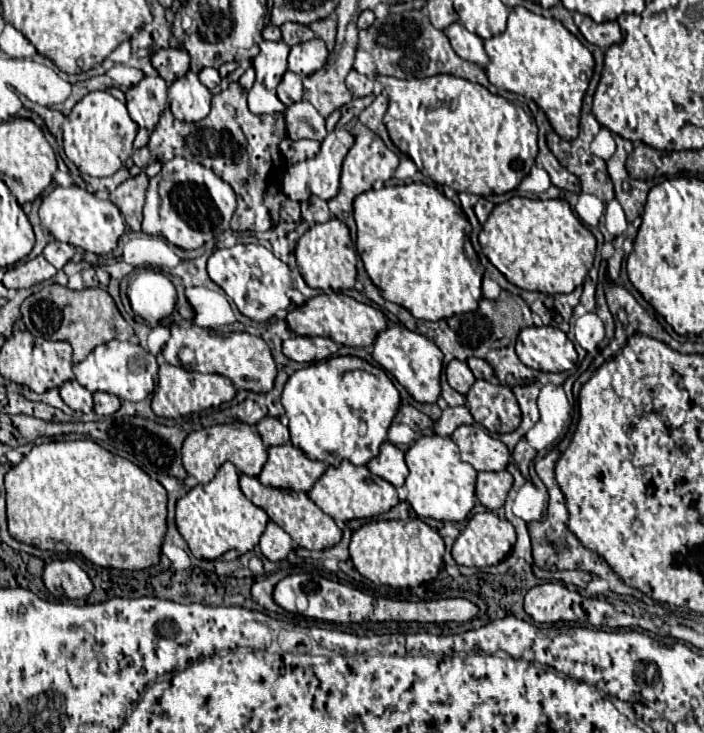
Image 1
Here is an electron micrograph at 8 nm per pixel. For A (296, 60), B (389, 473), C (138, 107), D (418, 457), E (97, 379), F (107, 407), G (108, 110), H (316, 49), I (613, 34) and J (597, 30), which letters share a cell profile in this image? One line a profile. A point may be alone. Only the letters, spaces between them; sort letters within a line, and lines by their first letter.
A H
B
C
D
E
F
G
I J

